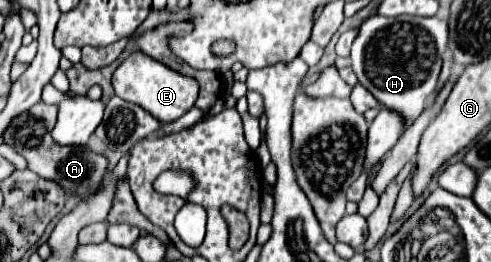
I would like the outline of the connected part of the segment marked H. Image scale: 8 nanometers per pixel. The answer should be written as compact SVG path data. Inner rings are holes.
M371 16L359 28L359 36L351 48L353 72L385 108L399 112L407 126L423 112L427 96L435 92L441 72L441 56L449 38L447 22L433 16Z

